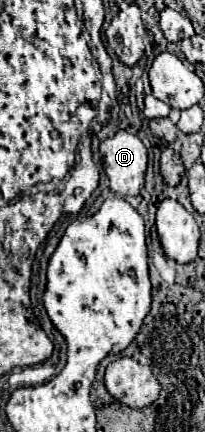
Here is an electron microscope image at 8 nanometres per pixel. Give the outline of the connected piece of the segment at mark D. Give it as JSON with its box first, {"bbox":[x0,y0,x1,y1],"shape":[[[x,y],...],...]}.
{"bbox":[99,131,147,195],"shape":[[[117,131],[113,137],[101,141],[99,151],[103,151],[103,169],[109,175],[111,189],[119,195],[139,195],[143,189],[143,177],[147,167],[147,149],[141,139],[129,131]]]}

